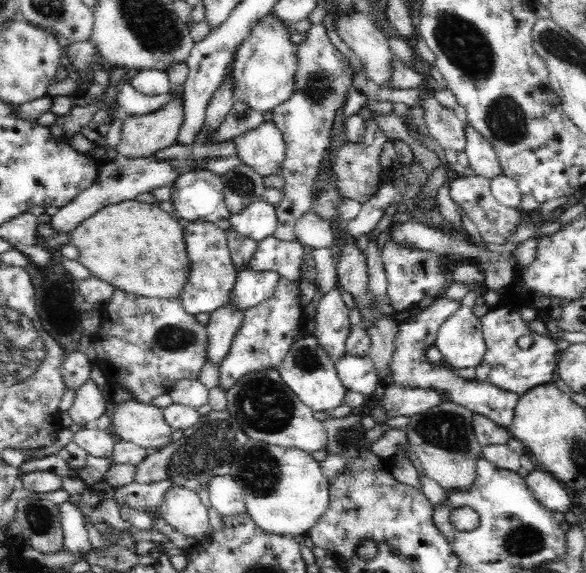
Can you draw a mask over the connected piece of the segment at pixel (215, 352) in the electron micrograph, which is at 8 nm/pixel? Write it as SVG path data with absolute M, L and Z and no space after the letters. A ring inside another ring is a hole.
M226 302L211 313L206 325L208 334L206 361L209 359L219 367L219 363L230 349L237 329L242 323L244 312L244 310L236 308L232 302Z

